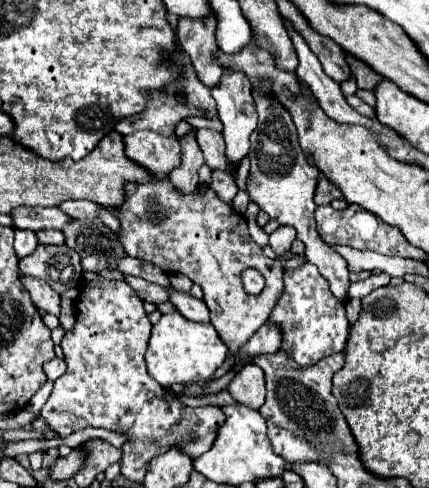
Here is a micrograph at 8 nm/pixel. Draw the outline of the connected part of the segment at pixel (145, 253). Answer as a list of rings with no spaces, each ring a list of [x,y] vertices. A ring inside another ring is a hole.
[[[135,131],[125,135],[123,143],[125,155],[151,175],[147,183],[125,183],[125,201],[117,207],[121,229],[115,233],[119,243],[123,243],[123,251],[129,257],[155,263],[165,273],[183,273],[197,283],[203,289],[211,325],[227,349],[237,353],[267,321],[267,315],[283,291],[281,261],[263,255],[261,247],[249,235],[247,219],[237,215],[229,203],[223,203],[211,187],[199,185],[195,193],[189,195],[175,191],[169,181],[169,173],[181,163],[181,147],[175,135],[163,137],[151,131]],[[249,267],[257,269],[265,279],[259,297],[243,289],[241,273]]]

